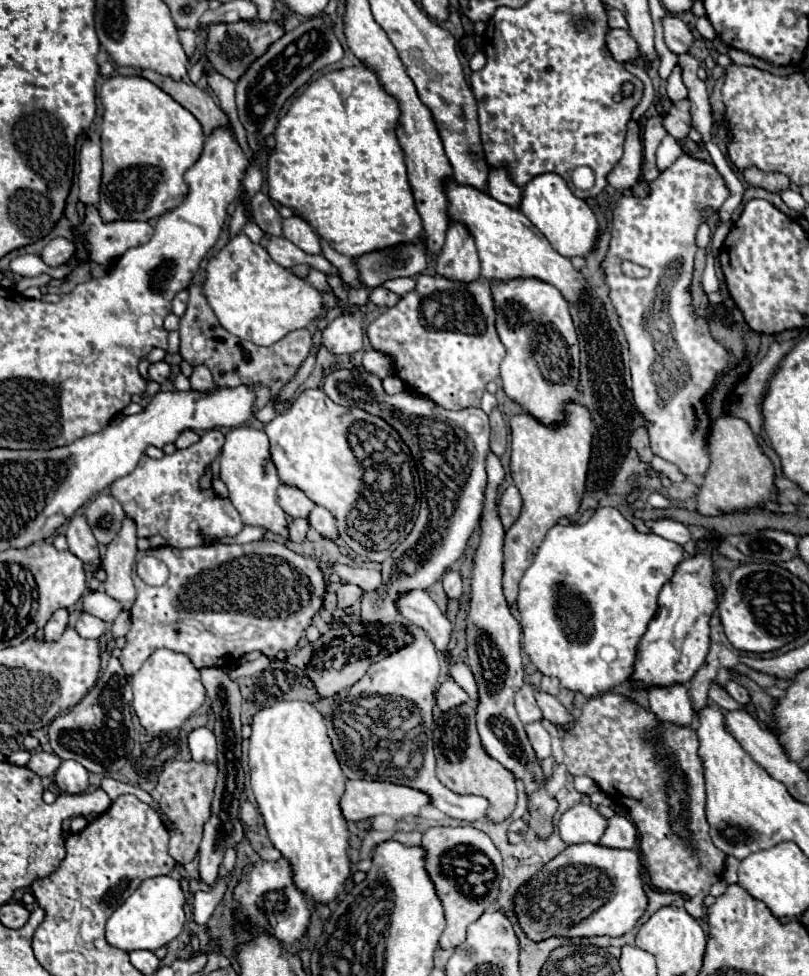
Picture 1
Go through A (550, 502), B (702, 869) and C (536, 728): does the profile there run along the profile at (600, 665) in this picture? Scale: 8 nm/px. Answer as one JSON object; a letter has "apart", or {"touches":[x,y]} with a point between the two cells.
{"A":{"touches":[531,563]},"B":{"touches":[599,694]},"C":"apart"}

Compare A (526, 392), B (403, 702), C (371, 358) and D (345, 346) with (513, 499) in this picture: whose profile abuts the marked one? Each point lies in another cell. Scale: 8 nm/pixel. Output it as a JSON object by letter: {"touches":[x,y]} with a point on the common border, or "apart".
{"A":"apart","B":"apart","C":"apart","D":"apart"}

